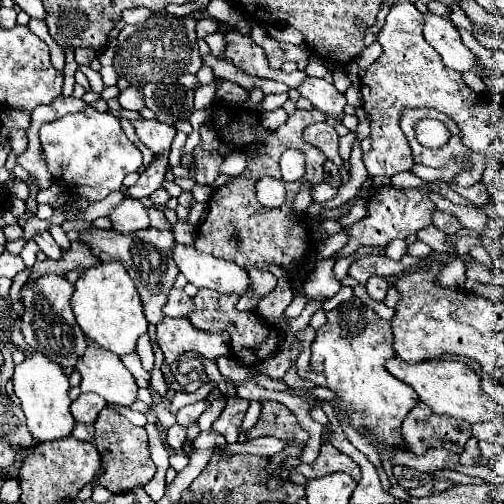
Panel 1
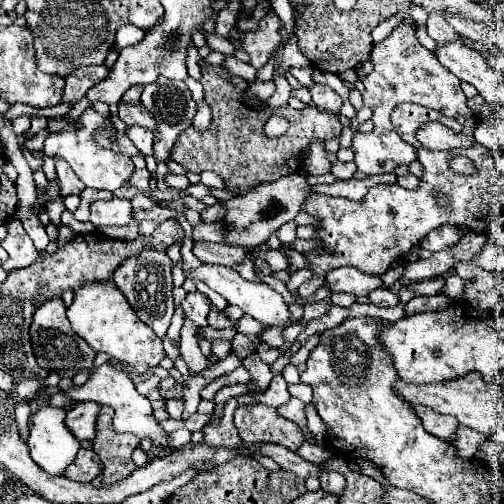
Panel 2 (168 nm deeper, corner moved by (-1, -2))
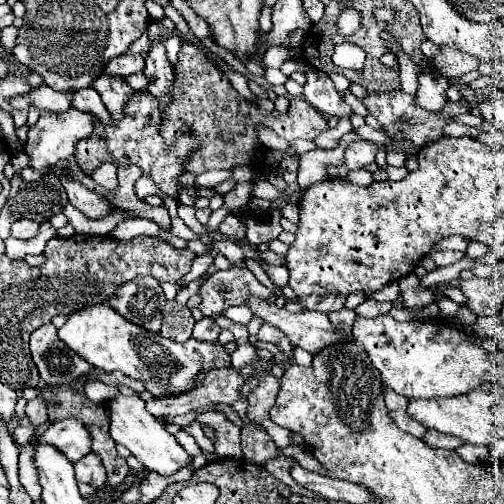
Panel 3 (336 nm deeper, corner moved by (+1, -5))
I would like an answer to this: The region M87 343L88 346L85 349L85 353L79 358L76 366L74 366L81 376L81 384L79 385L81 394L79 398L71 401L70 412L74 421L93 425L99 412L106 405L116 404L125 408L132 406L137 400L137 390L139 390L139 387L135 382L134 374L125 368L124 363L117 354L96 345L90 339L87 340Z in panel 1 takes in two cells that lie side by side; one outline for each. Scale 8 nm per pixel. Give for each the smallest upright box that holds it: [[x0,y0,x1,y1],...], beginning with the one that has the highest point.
[[74,339,139,408],[70,393,107,425]]

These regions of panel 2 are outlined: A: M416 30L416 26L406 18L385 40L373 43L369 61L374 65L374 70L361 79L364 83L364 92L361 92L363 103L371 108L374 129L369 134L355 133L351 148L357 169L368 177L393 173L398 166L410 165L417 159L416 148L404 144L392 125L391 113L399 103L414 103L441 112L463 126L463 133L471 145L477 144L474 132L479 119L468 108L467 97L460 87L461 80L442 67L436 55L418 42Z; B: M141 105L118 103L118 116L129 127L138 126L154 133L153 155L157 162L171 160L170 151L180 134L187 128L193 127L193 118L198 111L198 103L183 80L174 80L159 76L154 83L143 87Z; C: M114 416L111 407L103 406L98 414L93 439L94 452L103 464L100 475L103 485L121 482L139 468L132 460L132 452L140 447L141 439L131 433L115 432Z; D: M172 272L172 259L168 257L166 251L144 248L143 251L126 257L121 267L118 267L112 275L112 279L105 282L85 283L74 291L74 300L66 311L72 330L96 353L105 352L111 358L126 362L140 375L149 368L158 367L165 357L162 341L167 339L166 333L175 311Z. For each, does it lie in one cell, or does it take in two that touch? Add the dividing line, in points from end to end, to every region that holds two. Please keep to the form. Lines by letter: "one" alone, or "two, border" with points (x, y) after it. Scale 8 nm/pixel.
A: one
B: two, border (141, 105), (145, 107), (157, 124), (154, 133)
C: one
D: two, border (111, 279), (113, 284), (125, 296), (137, 317), (162, 340)

